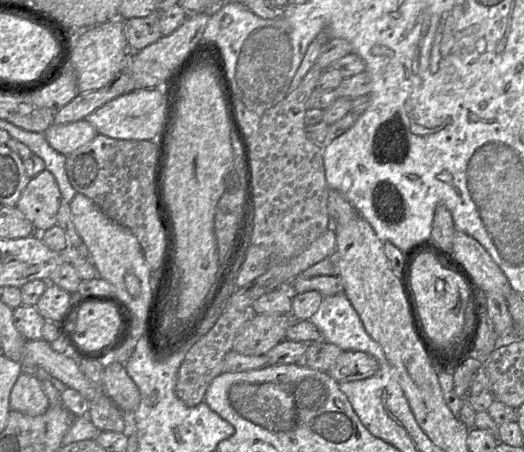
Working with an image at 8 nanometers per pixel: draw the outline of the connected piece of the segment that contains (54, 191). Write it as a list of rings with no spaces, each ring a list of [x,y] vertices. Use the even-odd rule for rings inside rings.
[[[43,170],[32,177],[22,192],[16,207],[32,223],[37,233],[57,224],[61,193],[51,172]]]

